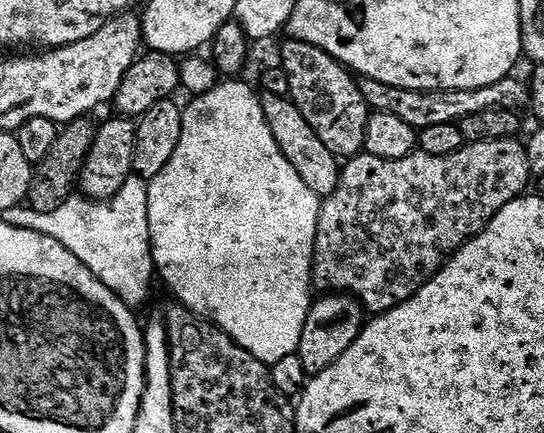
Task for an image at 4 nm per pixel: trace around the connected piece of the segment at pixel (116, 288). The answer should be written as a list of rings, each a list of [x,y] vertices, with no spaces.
[[[133,174],[121,186],[118,194],[108,200],[89,200],[83,194],[73,194],[53,213],[38,213],[34,208],[24,206],[15,213],[17,216],[14,216],[14,220],[19,227],[32,228],[35,232],[41,232],[62,242],[62,246],[66,246],[66,250],[70,250],[70,254],[74,254],[78,262],[85,264],[123,304],[137,306],[136,304],[147,298],[148,287],[152,284],[152,278],[154,279],[150,222],[147,220],[148,186],[147,179]]]

